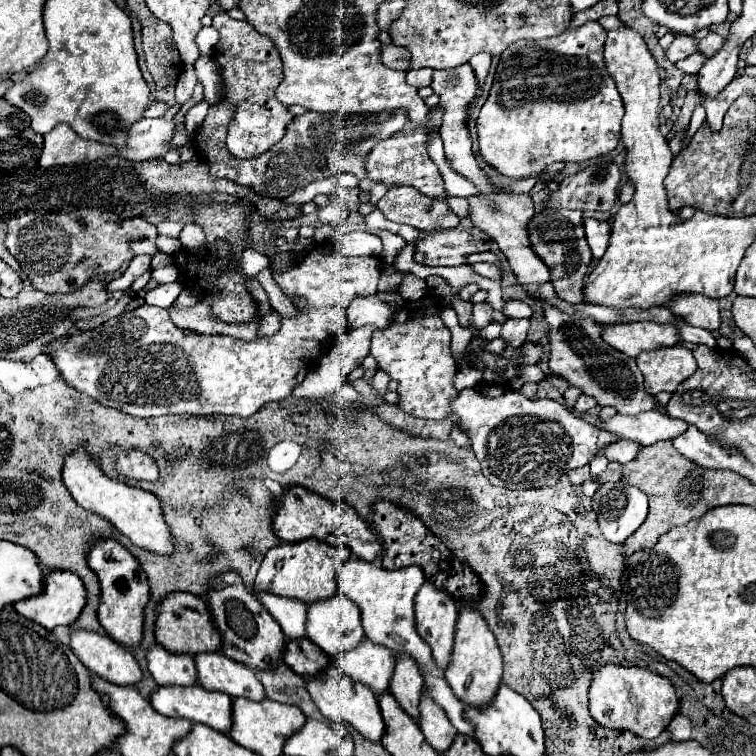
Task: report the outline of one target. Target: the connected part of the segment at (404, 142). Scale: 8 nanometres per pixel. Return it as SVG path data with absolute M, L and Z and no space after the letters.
M433 107L431 109L431 129L429 123L409 123L403 131L391 135L389 139L379 141L379 145L375 145L375 149L371 149L371 153L365 159L365 169L367 169L367 177L381 181L385 185L409 185L415 187L419 193L433 197L433 199L441 199L447 201L447 205L451 207L451 211L459 217L469 217L469 203L463 197L449 197L443 177L437 169L437 165L431 161L429 153L427 153L427 141L437 135L439 131L439 121L443 119L443 109Z

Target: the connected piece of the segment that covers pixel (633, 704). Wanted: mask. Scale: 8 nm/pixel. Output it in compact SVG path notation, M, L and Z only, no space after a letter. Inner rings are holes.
M605 665L593 677L589 689L589 711L591 717L609 729L633 731L637 737L655 739L679 711L679 699L671 681L663 675L651 673L641 667Z

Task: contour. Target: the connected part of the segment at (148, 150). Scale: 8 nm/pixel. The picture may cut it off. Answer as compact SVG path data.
M159 117L159 119L141 119L129 129L127 149L121 153L131 161L147 161L147 159L163 159L165 153L177 149L171 145L175 135L175 119Z

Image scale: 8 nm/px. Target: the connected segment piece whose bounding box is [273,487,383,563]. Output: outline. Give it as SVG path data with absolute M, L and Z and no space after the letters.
M291 487L287 489L285 497L277 501L277 511L273 525L275 533L285 543L299 543L305 539L317 539L327 545L345 545L351 549L353 555L359 559L373 563L383 553L383 543L377 537L377 533L357 515L357 511L343 501L333 501L321 495L315 495L303 487Z

